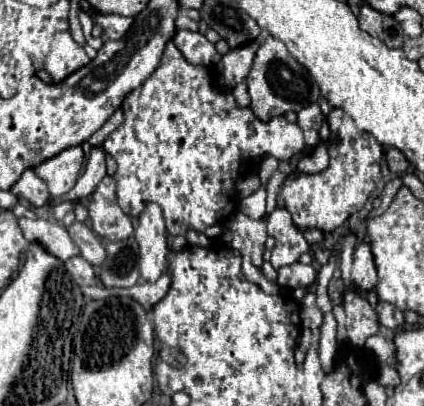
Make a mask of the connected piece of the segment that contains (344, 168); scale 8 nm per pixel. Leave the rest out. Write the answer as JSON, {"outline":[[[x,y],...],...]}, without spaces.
{"outline":[[[316,103],[304,107],[298,111],[298,125],[304,131],[304,141],[306,145],[320,145],[320,127],[322,121],[328,121],[330,127],[330,139],[324,143],[330,155],[330,165],[316,173],[316,175],[306,175],[302,171],[292,171],[282,185],[282,199],[286,203],[286,209],[292,213],[292,221],[300,231],[306,229],[320,229],[324,233],[332,233],[342,223],[356,211],[364,207],[368,201],[370,193],[376,187],[376,181],[380,177],[380,159],[382,159],[382,145],[372,143],[372,139],[364,137],[360,129],[356,129],[354,121],[342,111],[342,109],[332,109],[328,117],[320,111]]]}

